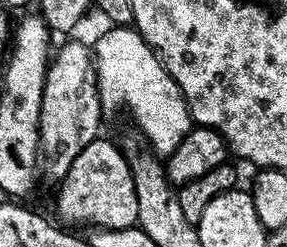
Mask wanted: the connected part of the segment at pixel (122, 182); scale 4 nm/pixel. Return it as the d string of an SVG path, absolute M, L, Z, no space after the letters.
M104 138L89 142L61 178L58 188L58 216L66 226L90 224L94 228L132 228L138 223L136 186L121 147Z

